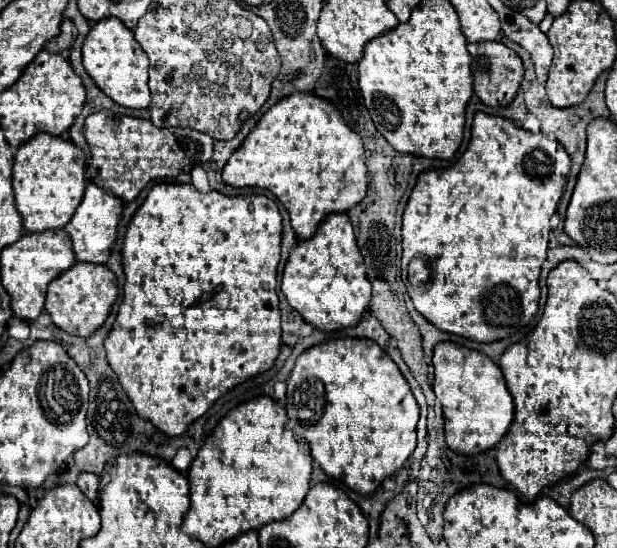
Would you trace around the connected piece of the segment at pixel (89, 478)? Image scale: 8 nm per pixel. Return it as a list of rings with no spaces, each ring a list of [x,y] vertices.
[[[81,472],[79,478],[77,478],[77,486],[81,488],[81,492],[91,498],[93,502],[97,500],[97,486],[99,486],[99,476],[97,474],[91,474],[91,472]]]

